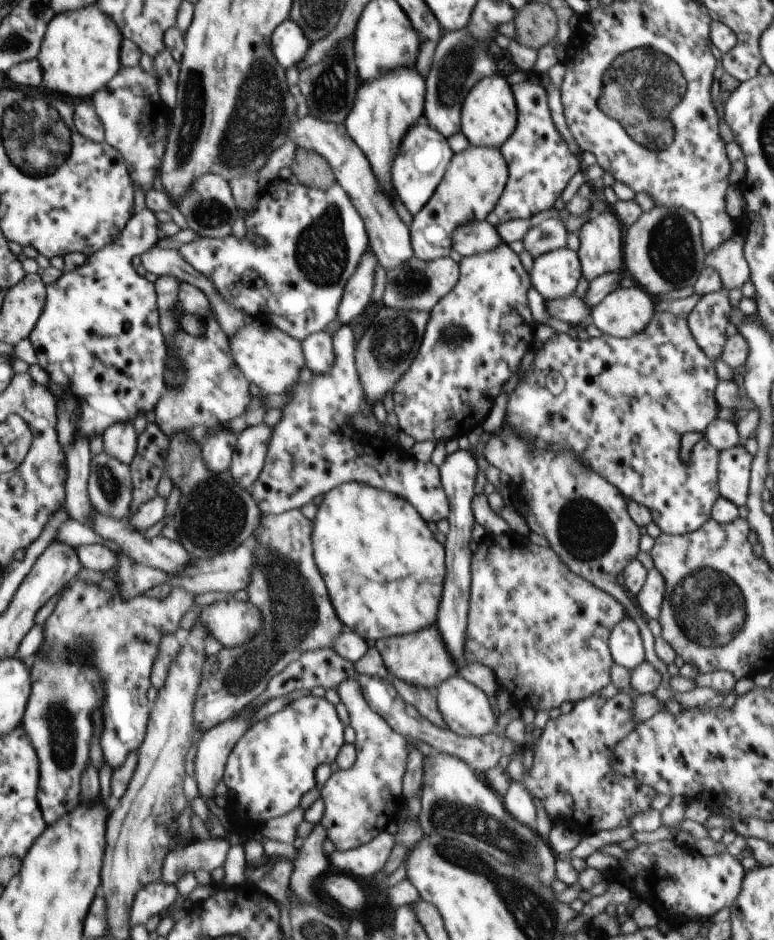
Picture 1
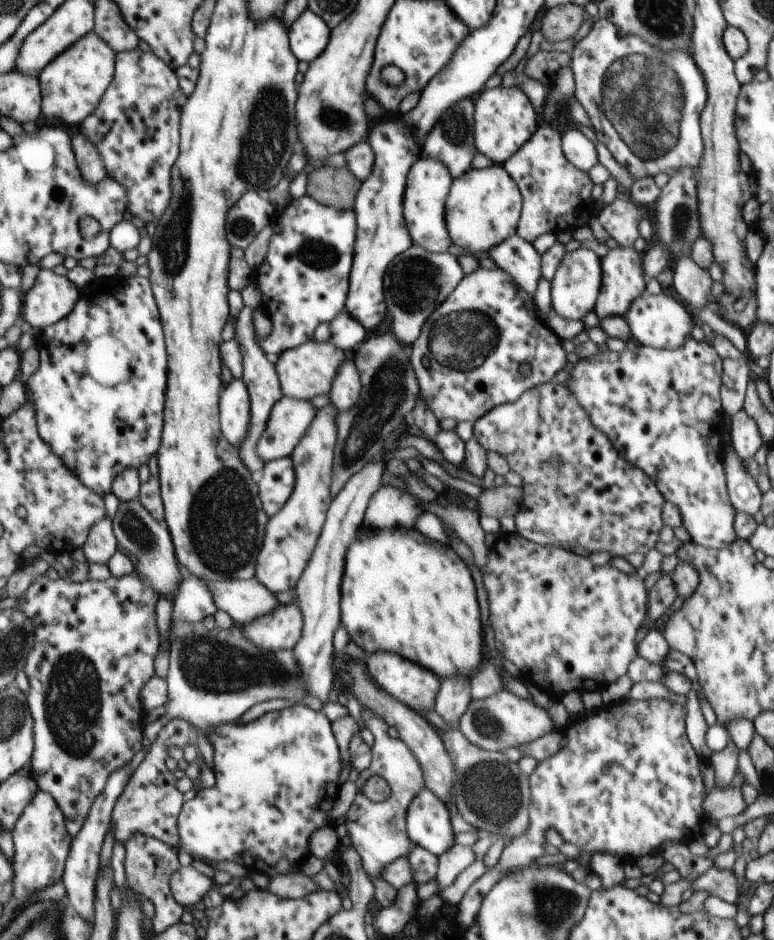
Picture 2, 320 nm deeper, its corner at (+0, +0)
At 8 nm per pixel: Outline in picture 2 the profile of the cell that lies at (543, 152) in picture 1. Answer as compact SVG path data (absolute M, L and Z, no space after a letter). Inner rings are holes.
M552 124L538 126L530 141L520 146L502 166L516 182L522 196L520 220L516 226L521 238L532 243L542 234L573 233L587 227L595 208L595 200L590 199L592 180L568 161L561 148L561 134Z

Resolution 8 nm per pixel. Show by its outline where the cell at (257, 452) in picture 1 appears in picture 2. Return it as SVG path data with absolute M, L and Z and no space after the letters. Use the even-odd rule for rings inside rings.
M283 397L274 404L266 430L262 430L256 452L262 462L270 462L291 456L298 442L316 417L317 409L310 401Z

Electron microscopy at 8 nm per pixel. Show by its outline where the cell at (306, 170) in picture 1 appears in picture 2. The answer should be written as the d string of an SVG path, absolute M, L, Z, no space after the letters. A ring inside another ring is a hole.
M320 166L308 175L306 195L320 205L353 210L362 183L346 167Z

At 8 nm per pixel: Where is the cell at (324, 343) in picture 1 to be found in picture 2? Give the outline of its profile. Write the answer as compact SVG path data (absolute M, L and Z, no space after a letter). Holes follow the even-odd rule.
M349 357L340 364L340 368L336 372L336 378L334 378L330 392L328 392L330 403L338 411L348 412L360 400L360 390L362 390L360 377L354 362Z

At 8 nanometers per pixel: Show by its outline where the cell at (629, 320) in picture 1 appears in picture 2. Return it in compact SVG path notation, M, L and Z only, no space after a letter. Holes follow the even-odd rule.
M647 291L642 292L642 296L630 302L623 317L628 324L633 341L646 347L667 350L680 348L686 342L686 338L691 336L693 327L698 323L695 316L691 315L680 301L667 296L664 291L656 296Z

